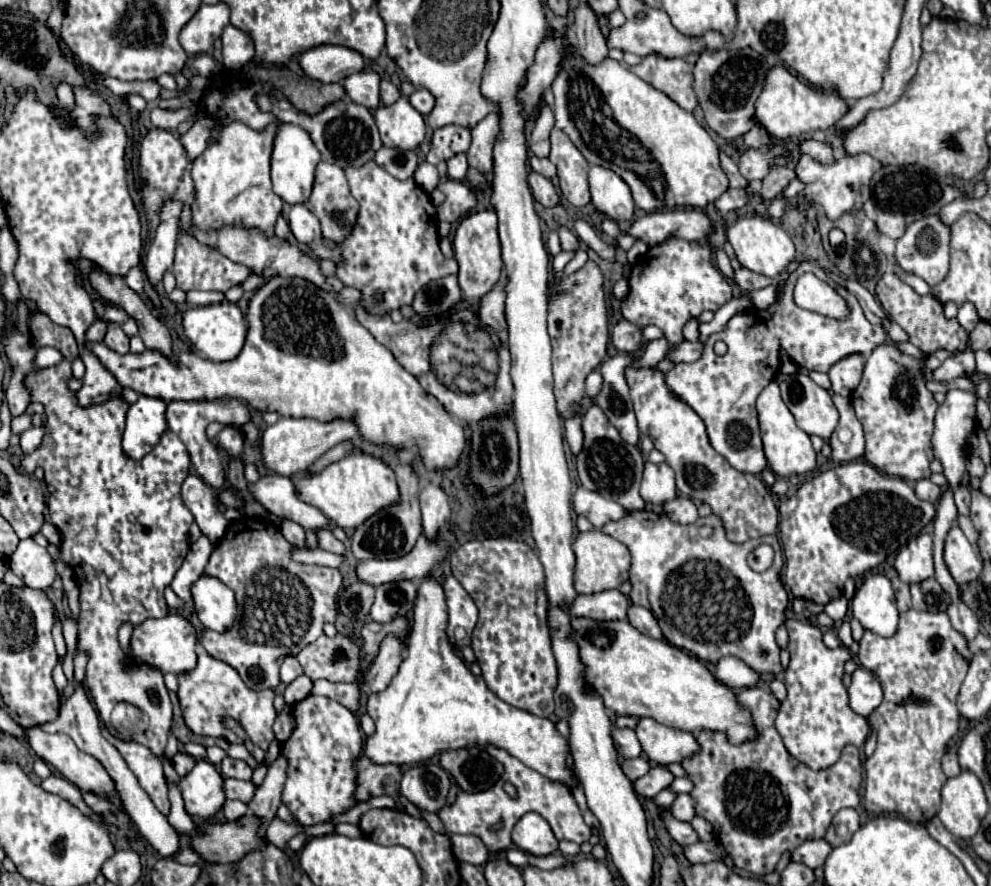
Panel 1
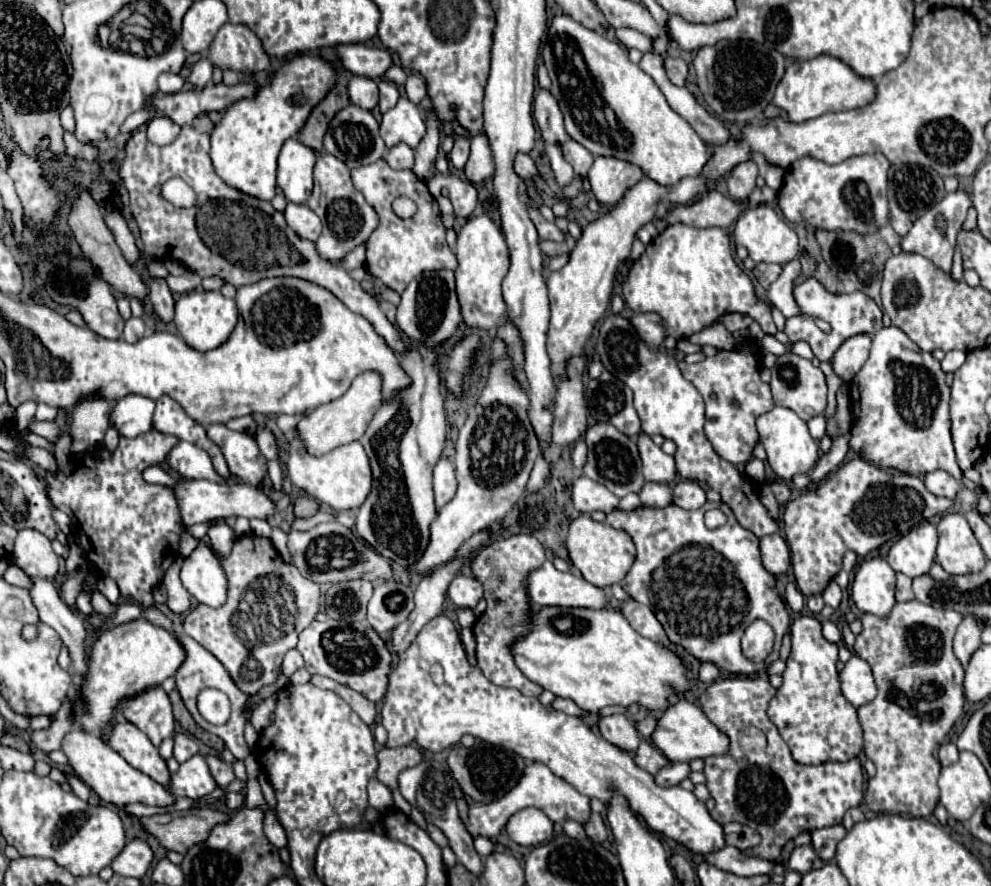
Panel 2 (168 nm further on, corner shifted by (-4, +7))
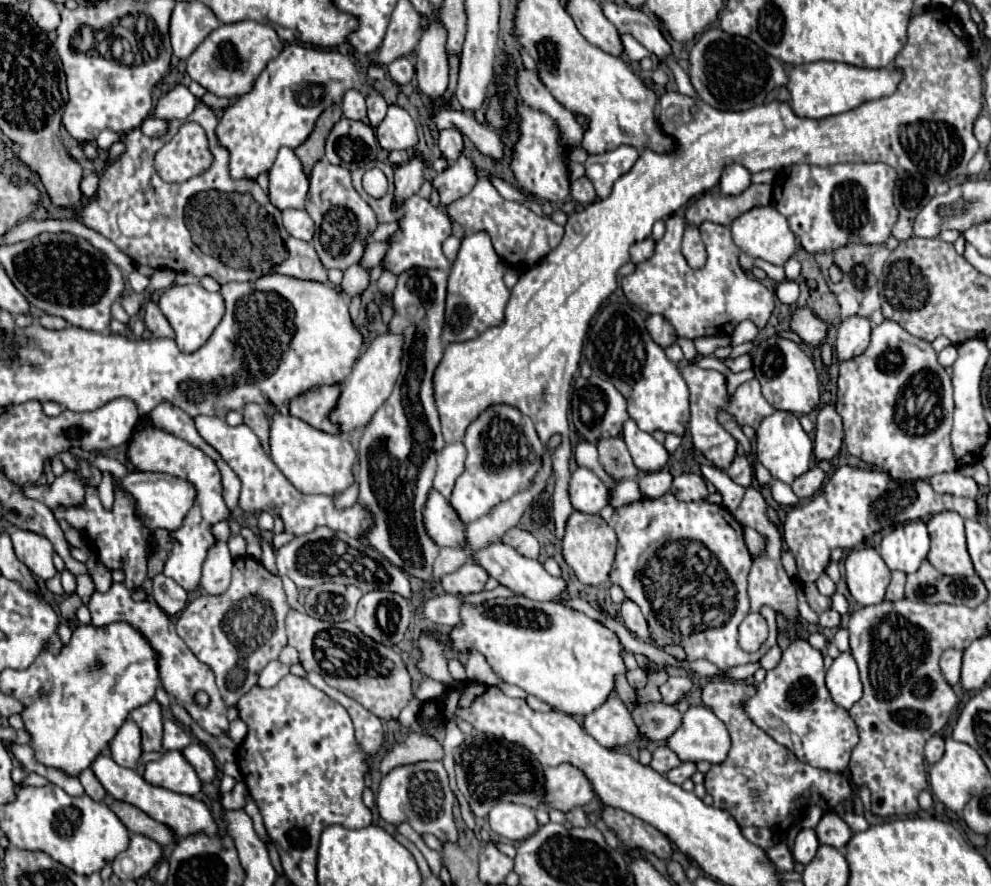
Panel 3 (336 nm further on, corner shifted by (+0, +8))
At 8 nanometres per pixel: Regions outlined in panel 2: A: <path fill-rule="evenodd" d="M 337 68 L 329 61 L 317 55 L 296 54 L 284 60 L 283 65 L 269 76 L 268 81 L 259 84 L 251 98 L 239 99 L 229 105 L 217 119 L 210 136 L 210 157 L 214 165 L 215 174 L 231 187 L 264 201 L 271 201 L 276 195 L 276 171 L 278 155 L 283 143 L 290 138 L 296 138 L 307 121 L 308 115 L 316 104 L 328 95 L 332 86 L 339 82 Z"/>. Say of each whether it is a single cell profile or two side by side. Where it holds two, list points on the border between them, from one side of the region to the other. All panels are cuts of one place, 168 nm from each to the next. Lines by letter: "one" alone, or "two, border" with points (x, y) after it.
A: one

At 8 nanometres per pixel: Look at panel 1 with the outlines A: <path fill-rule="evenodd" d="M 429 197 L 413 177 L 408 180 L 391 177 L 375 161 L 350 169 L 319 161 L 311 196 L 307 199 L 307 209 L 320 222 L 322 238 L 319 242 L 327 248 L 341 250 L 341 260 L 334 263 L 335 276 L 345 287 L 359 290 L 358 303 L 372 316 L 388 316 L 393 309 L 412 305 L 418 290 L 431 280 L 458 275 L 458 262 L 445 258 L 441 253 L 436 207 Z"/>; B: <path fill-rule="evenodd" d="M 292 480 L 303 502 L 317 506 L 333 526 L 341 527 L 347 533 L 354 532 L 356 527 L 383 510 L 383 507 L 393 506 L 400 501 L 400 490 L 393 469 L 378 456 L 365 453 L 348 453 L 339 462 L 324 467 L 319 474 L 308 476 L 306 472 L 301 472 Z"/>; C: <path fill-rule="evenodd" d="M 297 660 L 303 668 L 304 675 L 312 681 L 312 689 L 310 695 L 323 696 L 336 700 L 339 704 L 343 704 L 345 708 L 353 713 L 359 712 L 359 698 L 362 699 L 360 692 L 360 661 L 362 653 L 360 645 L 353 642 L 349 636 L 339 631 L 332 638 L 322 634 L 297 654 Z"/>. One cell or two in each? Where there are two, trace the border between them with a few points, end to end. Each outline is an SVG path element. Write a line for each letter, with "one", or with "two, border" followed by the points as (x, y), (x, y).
A: two, border (344, 169), (350, 194), (358, 204), (357, 217), (350, 232), (341, 241), (322, 237)
B: one
C: two, border (357, 677), (352, 681), (334, 682), (323, 678), (317, 678), (312, 681)

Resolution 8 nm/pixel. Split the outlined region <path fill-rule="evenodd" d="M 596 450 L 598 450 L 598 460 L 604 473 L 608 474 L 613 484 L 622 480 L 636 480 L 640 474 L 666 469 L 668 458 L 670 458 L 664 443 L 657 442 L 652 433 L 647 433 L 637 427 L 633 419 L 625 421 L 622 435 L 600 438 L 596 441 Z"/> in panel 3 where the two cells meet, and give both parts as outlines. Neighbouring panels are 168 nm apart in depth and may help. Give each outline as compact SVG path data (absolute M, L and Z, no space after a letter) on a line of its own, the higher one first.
M633 419L626 420L623 424L622 437L641 474L659 472L667 468L670 454L667 453L664 443L657 442L652 433L637 427Z
M622 435L600 438L596 441L596 450L604 473L608 474L613 484L622 480L638 479L641 472L635 466Z

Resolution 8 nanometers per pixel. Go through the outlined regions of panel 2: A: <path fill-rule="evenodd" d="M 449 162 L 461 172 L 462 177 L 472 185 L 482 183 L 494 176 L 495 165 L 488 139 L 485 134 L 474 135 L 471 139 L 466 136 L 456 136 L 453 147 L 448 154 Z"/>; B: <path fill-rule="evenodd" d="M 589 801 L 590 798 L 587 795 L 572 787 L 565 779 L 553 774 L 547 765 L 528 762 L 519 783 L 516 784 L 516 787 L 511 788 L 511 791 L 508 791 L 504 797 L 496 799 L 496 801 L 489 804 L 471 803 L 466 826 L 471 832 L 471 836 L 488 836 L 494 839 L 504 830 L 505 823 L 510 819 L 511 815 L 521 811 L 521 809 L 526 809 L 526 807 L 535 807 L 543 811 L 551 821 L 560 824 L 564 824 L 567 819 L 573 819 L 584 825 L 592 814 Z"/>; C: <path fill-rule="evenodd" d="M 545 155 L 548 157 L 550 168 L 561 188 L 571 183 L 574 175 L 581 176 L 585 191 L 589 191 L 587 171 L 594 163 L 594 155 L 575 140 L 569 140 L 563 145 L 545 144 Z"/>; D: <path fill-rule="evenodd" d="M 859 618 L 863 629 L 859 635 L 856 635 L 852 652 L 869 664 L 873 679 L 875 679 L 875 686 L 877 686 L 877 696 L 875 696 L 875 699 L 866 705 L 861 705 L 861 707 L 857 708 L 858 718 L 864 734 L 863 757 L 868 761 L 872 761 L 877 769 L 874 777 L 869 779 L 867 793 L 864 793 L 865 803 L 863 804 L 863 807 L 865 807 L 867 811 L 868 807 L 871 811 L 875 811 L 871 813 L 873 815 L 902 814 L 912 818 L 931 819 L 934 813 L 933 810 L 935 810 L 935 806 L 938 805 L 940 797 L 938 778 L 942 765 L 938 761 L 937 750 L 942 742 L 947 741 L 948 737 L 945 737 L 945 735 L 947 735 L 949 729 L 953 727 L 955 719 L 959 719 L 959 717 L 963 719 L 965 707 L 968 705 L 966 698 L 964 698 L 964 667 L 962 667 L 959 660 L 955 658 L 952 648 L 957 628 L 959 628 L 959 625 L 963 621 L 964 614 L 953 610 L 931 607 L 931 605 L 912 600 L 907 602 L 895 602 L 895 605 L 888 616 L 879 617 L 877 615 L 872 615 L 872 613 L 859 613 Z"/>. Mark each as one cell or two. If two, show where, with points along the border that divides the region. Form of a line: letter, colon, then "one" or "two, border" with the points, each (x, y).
A: two, border (470, 139), (468, 158), (461, 172)
B: one
C: two, border (560, 145), (562, 155), (572, 166), (575, 174)
D: one

